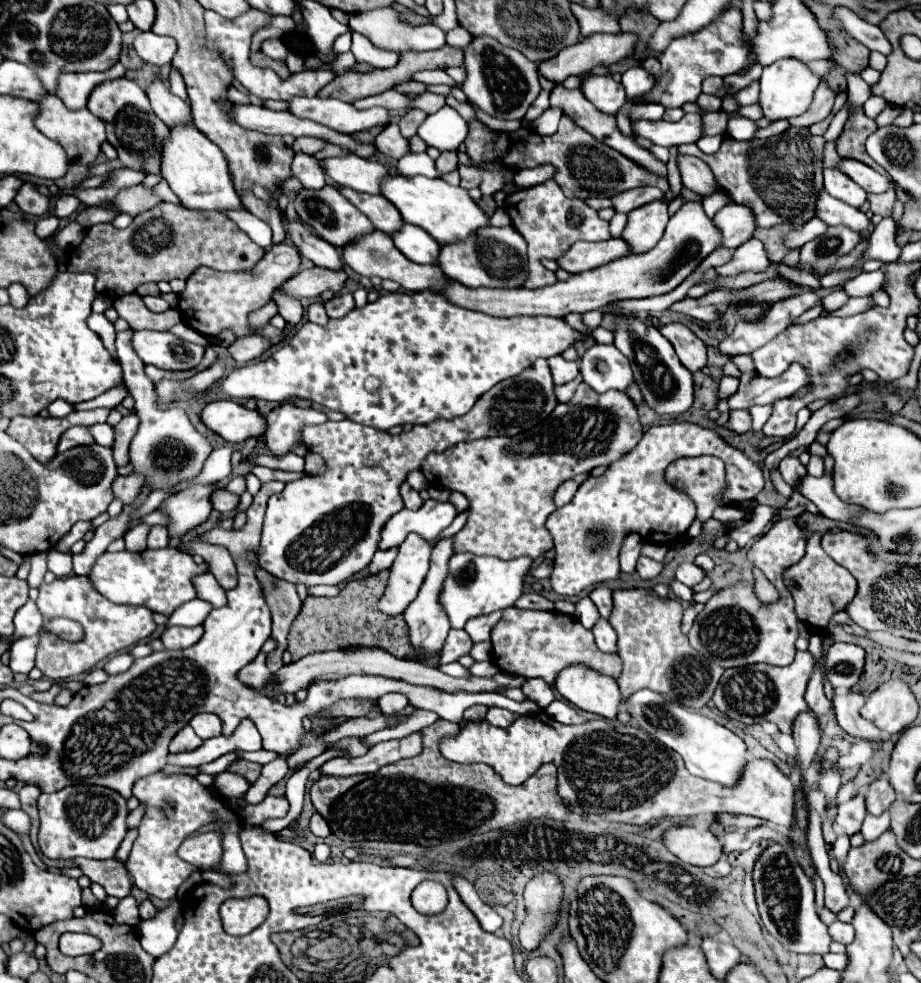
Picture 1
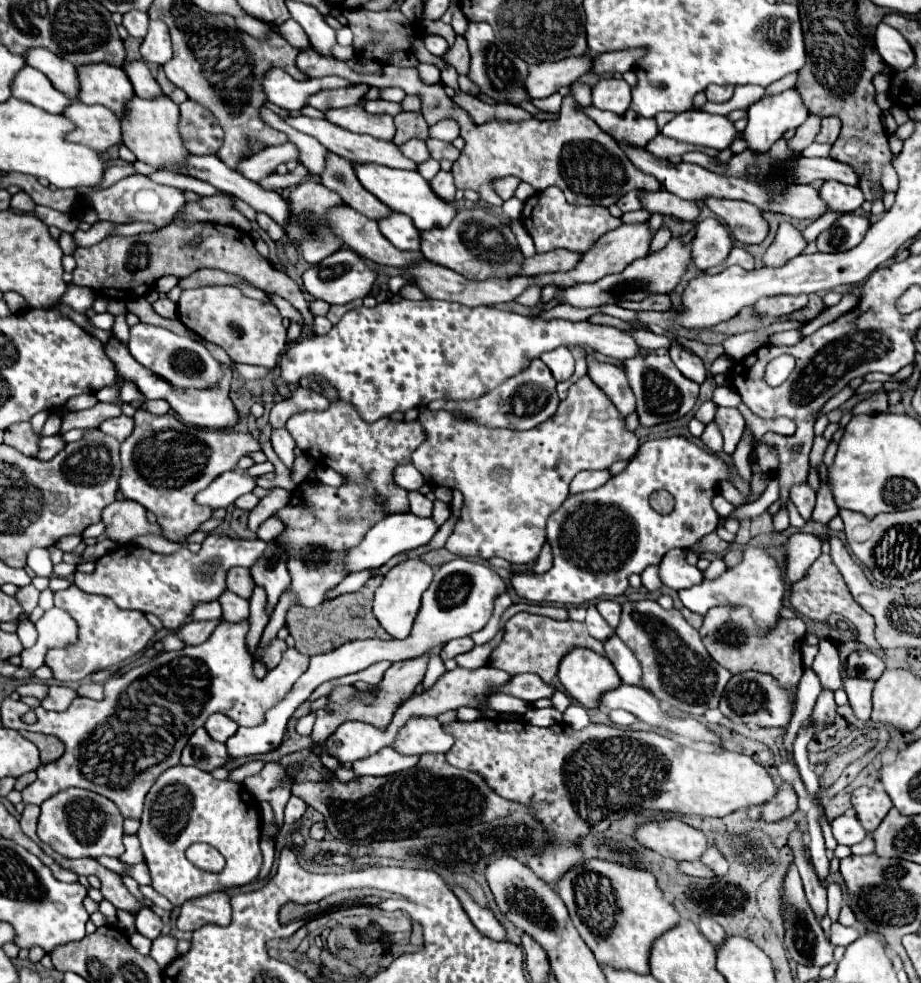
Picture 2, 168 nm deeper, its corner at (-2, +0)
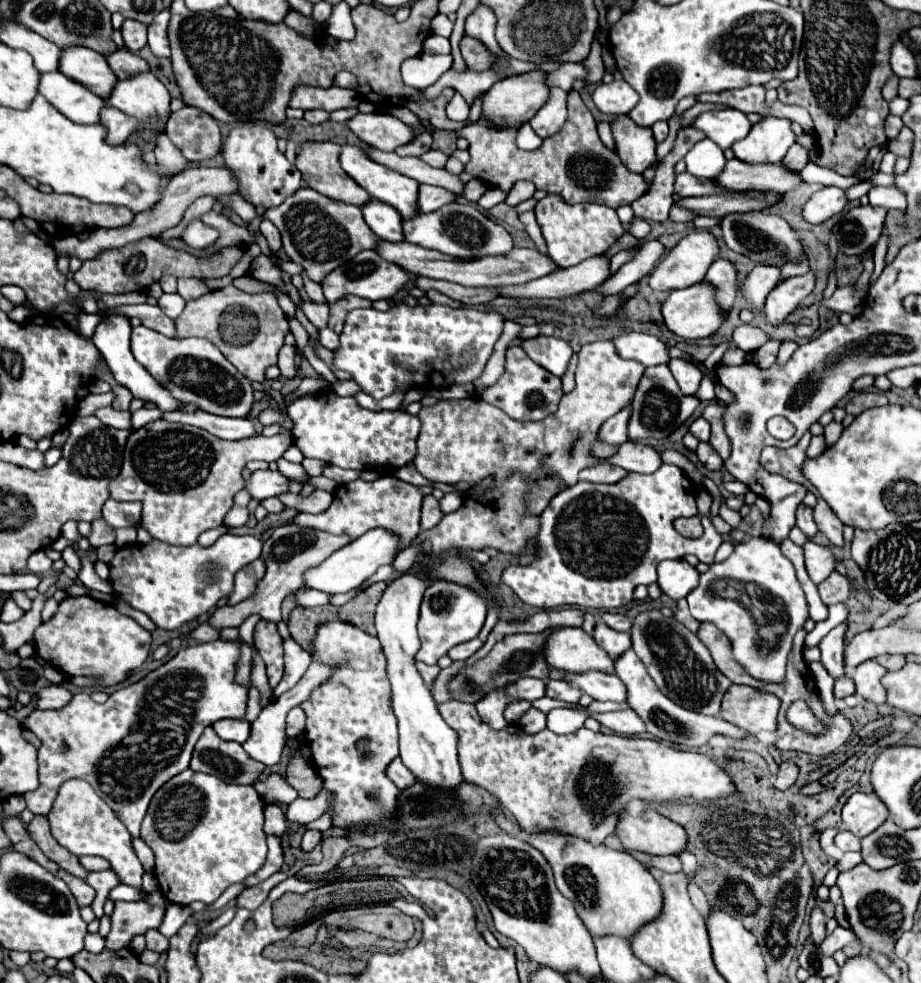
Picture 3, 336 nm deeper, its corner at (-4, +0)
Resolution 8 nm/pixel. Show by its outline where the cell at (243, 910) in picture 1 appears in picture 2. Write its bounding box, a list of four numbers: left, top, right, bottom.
[176,891,232,931]

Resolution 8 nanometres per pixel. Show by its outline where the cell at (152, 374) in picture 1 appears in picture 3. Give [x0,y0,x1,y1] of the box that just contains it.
[92,311,182,411]

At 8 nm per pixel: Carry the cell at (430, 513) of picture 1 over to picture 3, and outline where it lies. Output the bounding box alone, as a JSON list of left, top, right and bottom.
[302,529,400,593]

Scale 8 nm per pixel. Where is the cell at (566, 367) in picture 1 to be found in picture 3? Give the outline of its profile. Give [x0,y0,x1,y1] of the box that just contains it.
[520,335,572,377]

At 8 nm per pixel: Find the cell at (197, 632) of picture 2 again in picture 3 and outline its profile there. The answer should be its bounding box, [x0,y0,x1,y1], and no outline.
[210,525,354,627]

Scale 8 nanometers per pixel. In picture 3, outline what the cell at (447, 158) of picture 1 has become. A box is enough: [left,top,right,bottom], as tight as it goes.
[418,185,456,213]

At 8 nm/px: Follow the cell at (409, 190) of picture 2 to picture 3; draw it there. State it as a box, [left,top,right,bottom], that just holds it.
[340,145,418,219]

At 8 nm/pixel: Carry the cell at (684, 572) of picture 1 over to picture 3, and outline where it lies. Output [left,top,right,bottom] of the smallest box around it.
[658,559,700,599]

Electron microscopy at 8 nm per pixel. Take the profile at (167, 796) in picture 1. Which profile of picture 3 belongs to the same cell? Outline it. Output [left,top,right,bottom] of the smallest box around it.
[142,771,266,905]

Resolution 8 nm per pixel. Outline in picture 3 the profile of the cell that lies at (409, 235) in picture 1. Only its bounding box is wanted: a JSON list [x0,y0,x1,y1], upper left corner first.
[362,199,404,243]

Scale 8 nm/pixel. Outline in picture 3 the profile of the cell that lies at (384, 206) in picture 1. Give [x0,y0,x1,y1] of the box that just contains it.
[294,141,370,205]

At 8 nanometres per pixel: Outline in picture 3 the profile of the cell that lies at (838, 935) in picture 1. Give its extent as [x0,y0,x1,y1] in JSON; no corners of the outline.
[820,927,856,955]

